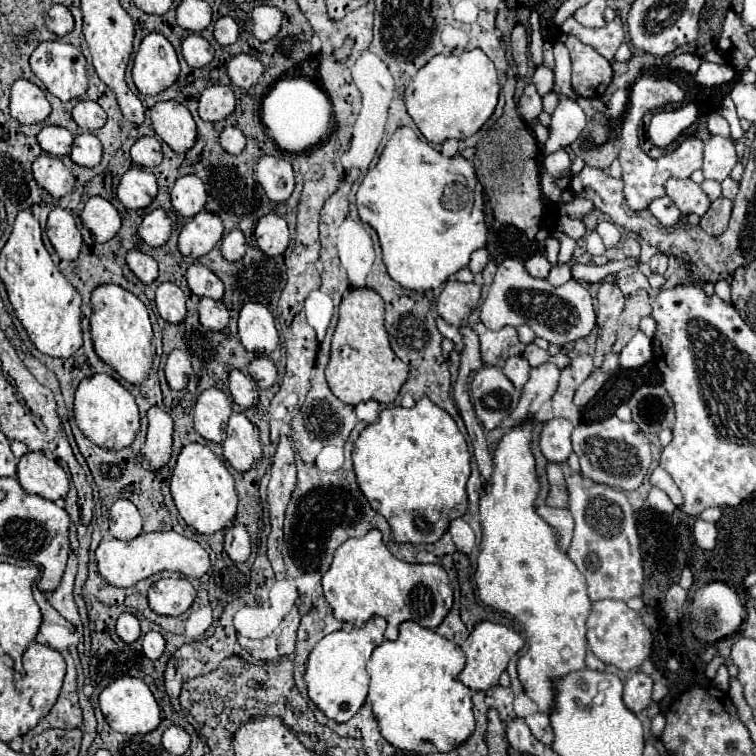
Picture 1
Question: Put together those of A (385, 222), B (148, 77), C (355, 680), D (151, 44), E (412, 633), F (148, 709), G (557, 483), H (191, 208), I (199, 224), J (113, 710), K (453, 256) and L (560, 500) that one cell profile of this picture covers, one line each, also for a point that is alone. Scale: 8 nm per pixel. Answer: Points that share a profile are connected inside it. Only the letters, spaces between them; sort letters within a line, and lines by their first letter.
A K
B D
C
E
F J
G L
H
I

